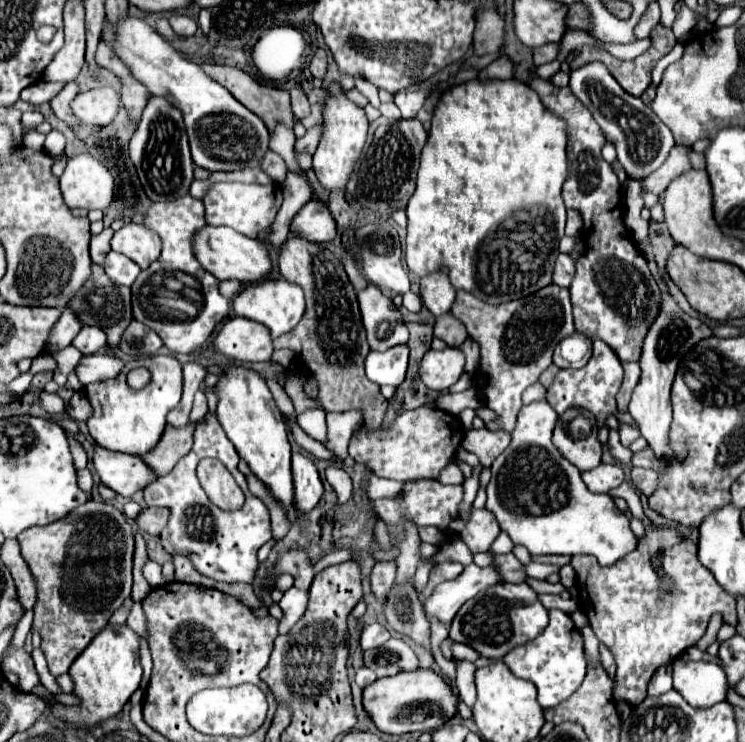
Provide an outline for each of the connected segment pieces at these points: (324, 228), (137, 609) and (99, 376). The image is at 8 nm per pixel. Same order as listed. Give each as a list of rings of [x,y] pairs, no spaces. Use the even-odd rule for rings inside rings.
[[[310,200],[292,218],[290,234],[310,242],[328,242],[336,236],[336,222],[324,202]]]
[[[140,602],[134,603],[126,624],[132,628],[138,635],[148,639],[147,620]]]
[[[92,354],[92,356],[84,356],[78,362],[76,376],[82,382],[82,386],[88,386],[92,382],[116,378],[122,368],[124,362],[112,354]]]

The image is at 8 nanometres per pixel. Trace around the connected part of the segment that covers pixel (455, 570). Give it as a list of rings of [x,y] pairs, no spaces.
[[[440,562],[432,568],[432,584],[454,580],[462,570],[464,566],[460,562]]]

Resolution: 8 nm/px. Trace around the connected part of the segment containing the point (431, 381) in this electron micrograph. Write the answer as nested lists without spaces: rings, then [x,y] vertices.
[[[458,348],[428,350],[420,364],[420,378],[430,390],[444,392],[458,382],[462,370],[464,354],[460,354]]]

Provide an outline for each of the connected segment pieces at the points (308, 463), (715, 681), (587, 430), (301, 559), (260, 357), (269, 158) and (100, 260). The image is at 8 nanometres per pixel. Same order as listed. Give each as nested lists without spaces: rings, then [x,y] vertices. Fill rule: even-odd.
[[[300,452],[292,454],[292,478],[296,510],[300,514],[308,514],[324,494],[324,486],[314,462]]]
[[[674,662],[674,690],[694,708],[710,708],[726,700],[728,682],[722,668],[714,662]]]
[[[570,408],[558,416],[552,442],[578,470],[592,470],[602,460],[598,424],[582,408]]]
[[[288,550],[280,556],[280,566],[284,572],[294,576],[294,586],[300,590],[308,590],[314,578],[312,564],[308,562],[306,552],[302,550]]]
[[[240,316],[226,320],[210,346],[214,352],[224,354],[226,358],[238,358],[242,362],[270,360],[274,350],[268,330],[262,324]]]
[[[268,150],[268,152],[264,154],[260,166],[262,166],[264,172],[266,172],[270,178],[274,178],[278,184],[284,182],[284,178],[286,178],[286,164],[284,164],[284,160],[282,160],[280,154]]]
[[[104,228],[100,234],[92,236],[92,240],[90,240],[90,256],[92,256],[94,264],[104,264],[104,258],[110,252],[112,234],[114,234],[112,228]]]

